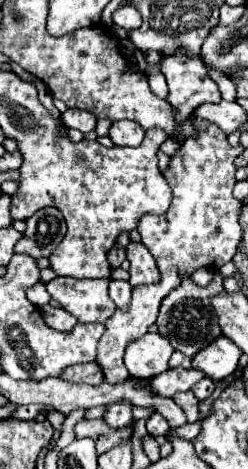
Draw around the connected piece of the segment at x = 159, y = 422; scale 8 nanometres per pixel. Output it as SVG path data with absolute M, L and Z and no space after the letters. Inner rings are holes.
M153 414L149 418L149 422L147 422L147 430L149 430L149 434L153 438L157 438L157 436L163 436L169 430L169 424L167 424L167 420L161 414Z

